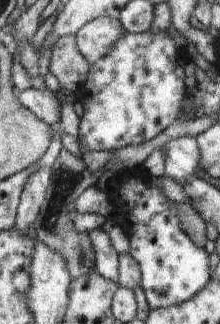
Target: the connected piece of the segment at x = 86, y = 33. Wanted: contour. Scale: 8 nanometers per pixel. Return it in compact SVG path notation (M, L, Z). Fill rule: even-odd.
M107 16L95 18L79 30L79 50L89 59L90 66L95 66L111 54L111 50L121 38L125 38L125 34L127 28L121 20Z

